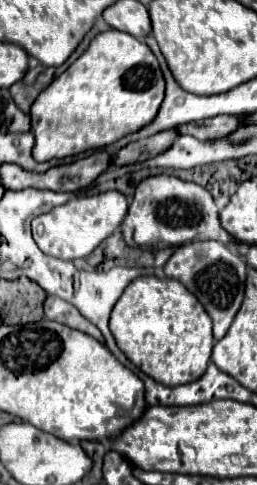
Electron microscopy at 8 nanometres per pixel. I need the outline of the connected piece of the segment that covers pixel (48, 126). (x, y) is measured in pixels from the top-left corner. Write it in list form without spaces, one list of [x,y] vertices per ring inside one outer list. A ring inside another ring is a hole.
[[[106,30],[98,34],[90,42],[88,50],[32,104],[30,118],[32,134],[36,138],[32,156],[36,162],[48,162],[52,158],[76,156],[86,150],[102,150],[108,144],[144,128],[144,124],[150,124],[160,110],[160,100],[164,100],[164,74],[148,44],[120,30]]]

